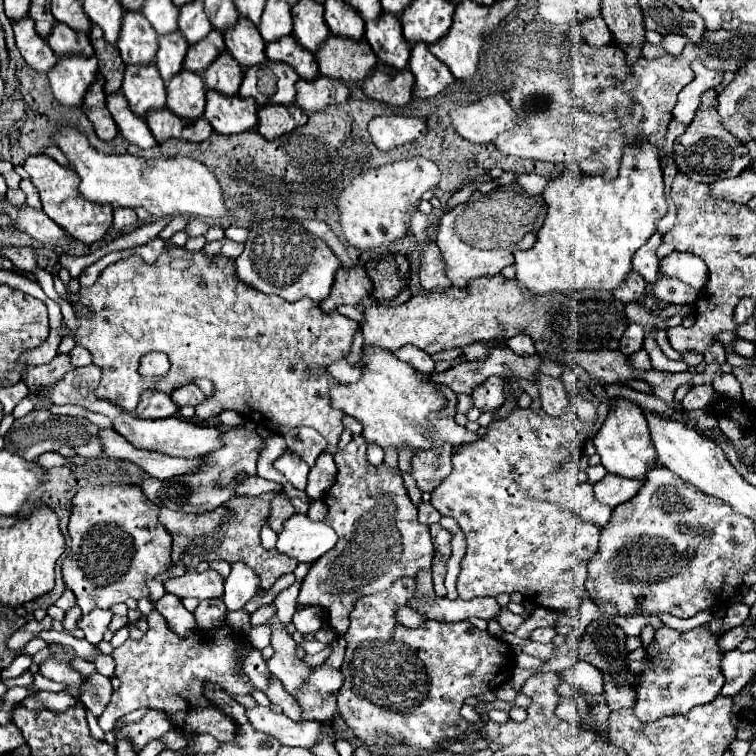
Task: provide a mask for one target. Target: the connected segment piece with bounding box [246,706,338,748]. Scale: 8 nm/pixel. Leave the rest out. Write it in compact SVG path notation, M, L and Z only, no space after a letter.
M256 706L254 710L246 710L246 716L256 730L274 736L284 746L300 746L300 748L312 748L318 742L322 728L338 726L336 722L320 722L320 720L292 722L288 716L274 714L270 708L262 708L262 706Z

